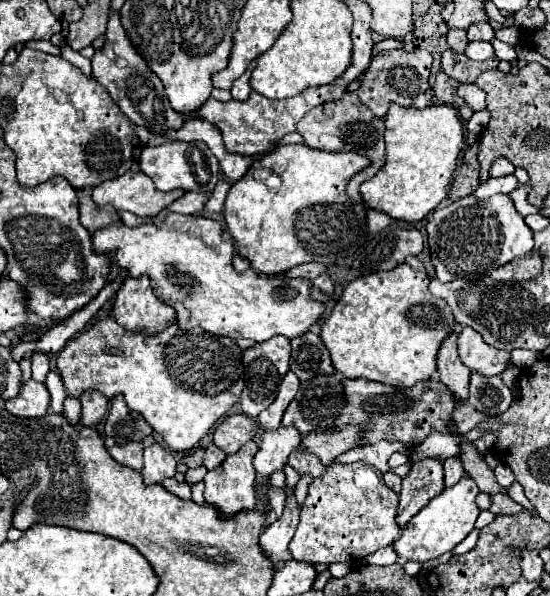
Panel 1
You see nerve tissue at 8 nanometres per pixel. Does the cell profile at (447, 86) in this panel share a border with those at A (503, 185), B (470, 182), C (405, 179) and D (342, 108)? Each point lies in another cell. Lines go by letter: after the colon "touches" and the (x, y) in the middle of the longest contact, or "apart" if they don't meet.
A: apart
B: apart
C: touches (449, 105)
D: apart

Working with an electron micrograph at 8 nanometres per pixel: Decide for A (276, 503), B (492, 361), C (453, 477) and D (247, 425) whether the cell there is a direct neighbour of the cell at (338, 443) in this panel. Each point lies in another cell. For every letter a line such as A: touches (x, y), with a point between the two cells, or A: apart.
A: apart
B: apart
C: apart
D: apart

